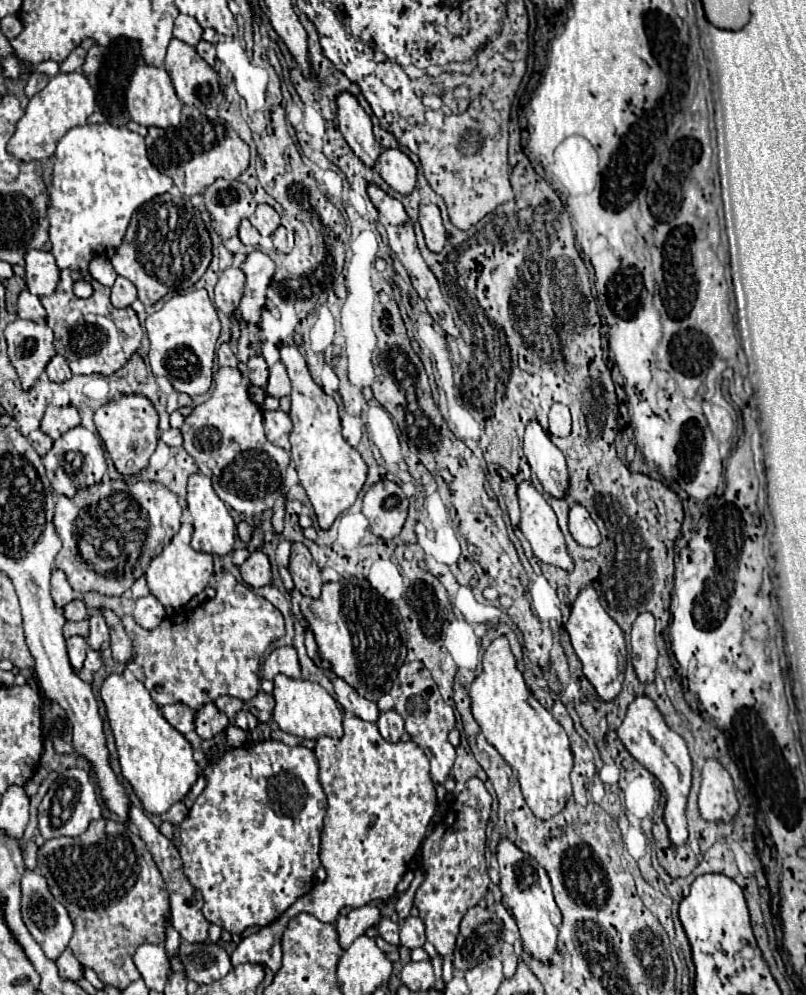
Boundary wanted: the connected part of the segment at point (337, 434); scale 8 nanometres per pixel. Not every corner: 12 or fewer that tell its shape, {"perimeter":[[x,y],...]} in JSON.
{"perimeter":[[295,346],[291,460],[321,530],[353,506],[367,464]]}

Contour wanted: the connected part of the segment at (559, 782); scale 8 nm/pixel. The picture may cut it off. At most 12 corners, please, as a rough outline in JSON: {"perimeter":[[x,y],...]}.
{"perimeter":[[507,638],[469,686],[485,740],[547,820],[571,798],[571,742]]}

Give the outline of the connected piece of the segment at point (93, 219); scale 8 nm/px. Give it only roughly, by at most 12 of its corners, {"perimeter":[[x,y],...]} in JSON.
{"perimeter":[[71,128],[49,192],[59,270],[113,258],[133,212],[173,188],[145,138]]}

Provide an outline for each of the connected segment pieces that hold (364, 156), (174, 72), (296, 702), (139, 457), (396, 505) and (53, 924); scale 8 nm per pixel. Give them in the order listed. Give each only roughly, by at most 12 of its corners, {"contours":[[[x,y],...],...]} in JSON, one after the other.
{"contours":[[[349,94],[337,98],[337,120],[355,156],[375,168],[381,144],[371,118]],[[173,38],[169,72],[183,104],[215,106],[219,74],[193,46]],[[283,674],[273,720],[299,738],[341,738],[329,692]],[[121,394],[95,412],[115,468],[149,464],[159,414],[147,396]],[[377,482],[363,498],[373,534],[393,538],[407,518],[407,496]],[[25,870],[21,912],[49,960],[73,934],[39,870]]]}

